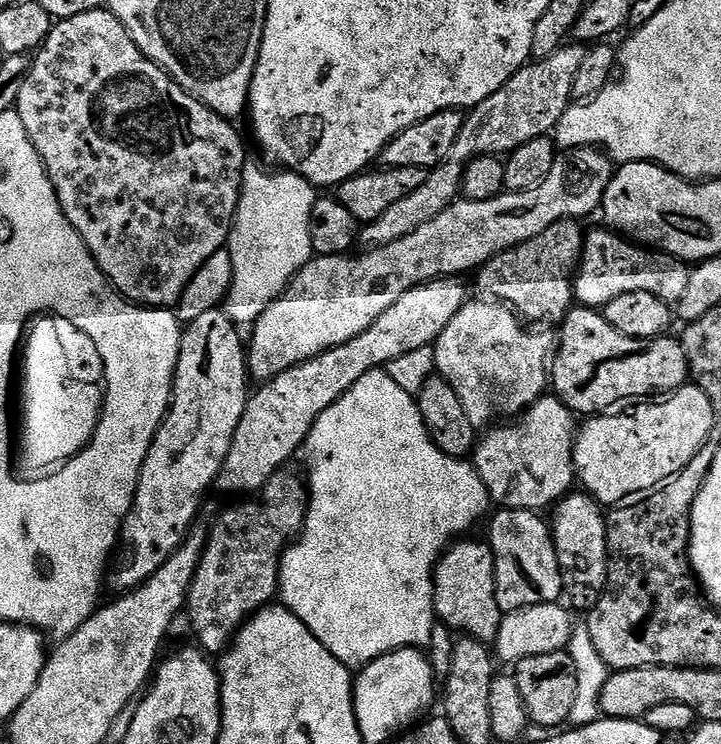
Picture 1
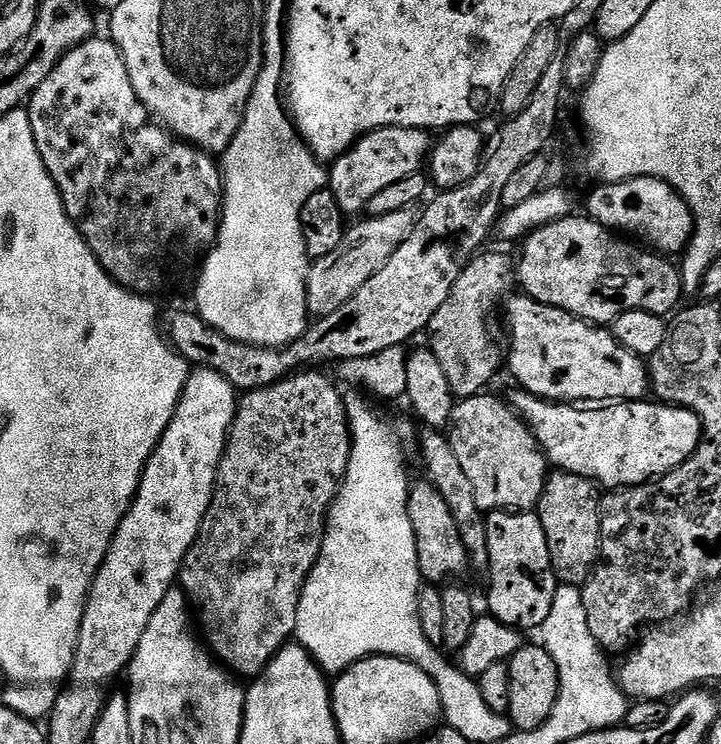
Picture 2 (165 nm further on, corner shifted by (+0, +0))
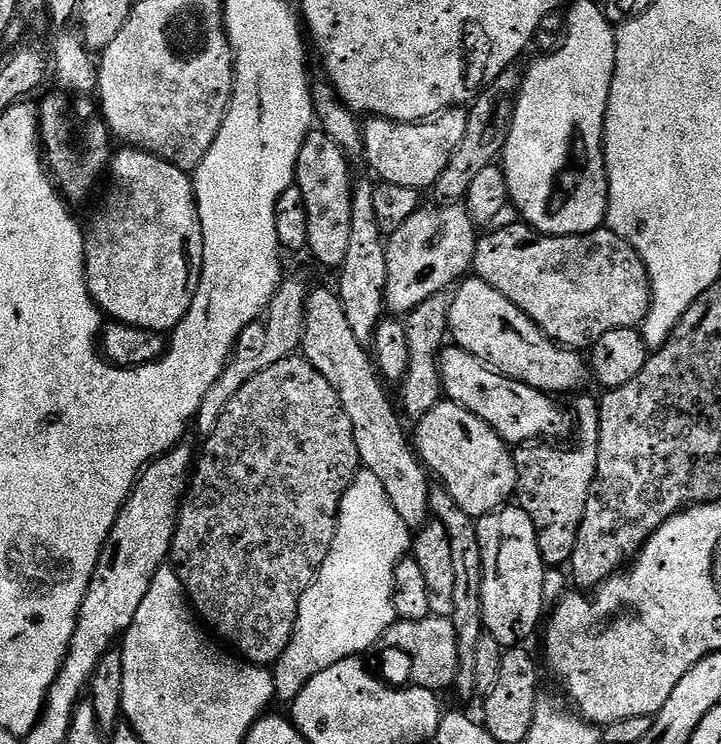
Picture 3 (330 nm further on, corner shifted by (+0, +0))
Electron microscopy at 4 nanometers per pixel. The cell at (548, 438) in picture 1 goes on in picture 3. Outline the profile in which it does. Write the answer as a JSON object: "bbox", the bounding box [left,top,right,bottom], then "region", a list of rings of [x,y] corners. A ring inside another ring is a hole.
{"bbox":[414,404,516,518],"region":[[[435,404],[415,425],[414,447],[425,468],[473,518],[486,516],[509,503],[516,494],[516,457],[495,430],[461,404]]]}

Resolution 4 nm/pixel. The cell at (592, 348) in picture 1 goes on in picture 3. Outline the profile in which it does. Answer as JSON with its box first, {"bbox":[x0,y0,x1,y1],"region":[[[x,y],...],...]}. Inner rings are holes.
{"bbox":[448,278,590,394],"region":[[[465,278],[459,281],[455,292],[456,297],[453,295],[448,305],[448,330],[451,339],[456,339],[453,341],[459,347],[466,349],[467,352],[473,352],[489,368],[502,373],[503,376],[509,376],[512,380],[522,382],[526,386],[537,388],[539,392],[549,394],[576,391],[579,393],[581,391],[579,388],[590,380],[589,361],[585,357],[583,360],[580,357],[583,355],[579,351],[563,347],[549,338],[527,314],[518,310],[514,302],[510,302],[510,298],[506,298],[506,294],[494,290],[494,286],[490,286],[479,278]]]}

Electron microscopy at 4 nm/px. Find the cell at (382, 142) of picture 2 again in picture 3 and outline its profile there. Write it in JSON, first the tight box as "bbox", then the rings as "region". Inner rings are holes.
{"bbox":[295,135,354,269],"region":[[[309,135],[301,148],[299,171],[295,183],[302,197],[303,207],[309,217],[316,216],[316,222],[308,226],[307,251],[316,255],[320,264],[339,269],[344,263],[350,245],[351,208],[354,175],[348,169],[349,157],[332,139],[324,138],[321,144]]]}

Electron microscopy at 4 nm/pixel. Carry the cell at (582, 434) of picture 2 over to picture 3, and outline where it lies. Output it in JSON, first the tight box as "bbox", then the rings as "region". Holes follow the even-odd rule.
{"bbox":[440,346,574,446],"region":[[[448,346],[440,354],[440,382],[442,392],[445,397],[453,404],[461,404],[470,414],[478,414],[492,427],[493,430],[501,436],[505,444],[509,446],[520,446],[525,442],[536,442],[541,438],[552,438],[548,436],[568,436],[573,435],[574,420],[571,415],[568,416],[555,404],[553,397],[547,392],[539,392],[537,388],[526,386],[522,382],[510,379],[509,376],[503,376],[483,364],[473,352],[467,352],[466,349],[459,346]]]}

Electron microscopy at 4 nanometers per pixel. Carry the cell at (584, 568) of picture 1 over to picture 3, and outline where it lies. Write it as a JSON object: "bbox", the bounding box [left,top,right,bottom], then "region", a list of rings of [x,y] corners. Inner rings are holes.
{"bbox":[514,395,600,566],"region":[[[581,395],[580,401],[576,404],[576,412],[574,411],[574,424],[578,429],[578,436],[580,432],[580,445],[577,448],[551,448],[551,443],[548,442],[532,442],[527,446],[520,446],[515,449],[514,455],[516,457],[516,494],[515,499],[518,501],[518,507],[526,510],[526,514],[530,514],[530,522],[534,522],[534,530],[538,534],[538,550],[542,554],[545,565],[548,566],[564,566],[569,563],[574,554],[574,544],[578,542],[578,530],[582,526],[582,514],[586,514],[586,498],[590,494],[590,486],[596,477],[598,470],[598,446],[600,445],[600,405],[597,397]]]}

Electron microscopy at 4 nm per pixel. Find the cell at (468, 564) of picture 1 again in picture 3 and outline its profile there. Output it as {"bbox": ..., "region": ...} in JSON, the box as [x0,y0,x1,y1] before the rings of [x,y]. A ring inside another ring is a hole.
{"bbox":[300,288,430,530],"region":[[[316,288],[307,293],[306,315],[304,318],[304,337],[300,343],[304,359],[334,386],[338,398],[342,402],[342,410],[346,410],[346,418],[350,418],[350,426],[354,426],[354,442],[358,442],[358,454],[361,465],[372,474],[376,474],[382,489],[390,500],[390,505],[398,512],[402,521],[405,522],[409,530],[419,530],[429,523],[430,520],[430,473],[424,467],[421,459],[416,454],[413,441],[404,433],[404,428],[400,425],[402,421],[401,413],[392,405],[392,400],[388,397],[388,392],[384,389],[385,381],[378,371],[370,352],[363,349],[358,344],[357,338],[350,330],[349,319],[346,318],[346,310],[339,295],[331,288]]]}

